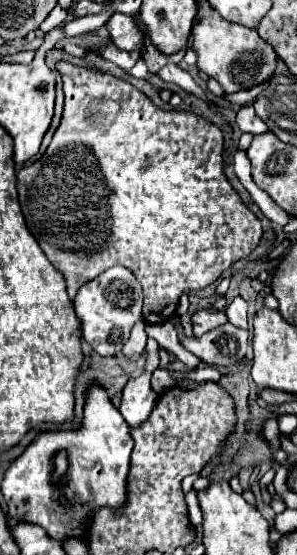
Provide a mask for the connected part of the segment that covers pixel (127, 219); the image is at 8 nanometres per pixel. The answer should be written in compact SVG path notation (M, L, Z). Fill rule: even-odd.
M58 62L56 70L62 76L64 84L64 114L60 120L60 126L48 146L48 150L30 166L24 166L18 172L18 198L20 206L28 224L28 230L38 240L40 248L48 256L48 260L64 274L68 284L68 296L74 298L82 284L90 282L94 276L102 274L110 266L124 266L128 268L136 280L142 284L144 290L144 306L142 306L142 318L146 324L162 324L166 322L178 306L178 298L184 290L196 288L202 290L218 280L218 276L232 266L232 262L246 258L260 242L262 238L262 226L260 220L250 212L250 208L240 200L228 178L224 176L224 164L222 164L222 132L218 126L210 124L208 120L194 116L190 112L176 112L176 110L160 110L156 108L142 92L138 92L132 84L118 80L110 74L102 74L96 70L72 66L68 62Z

